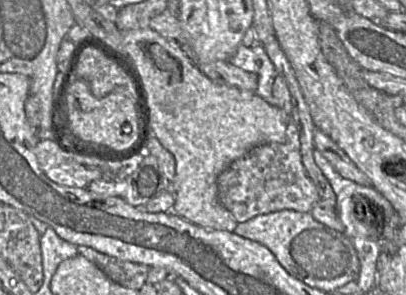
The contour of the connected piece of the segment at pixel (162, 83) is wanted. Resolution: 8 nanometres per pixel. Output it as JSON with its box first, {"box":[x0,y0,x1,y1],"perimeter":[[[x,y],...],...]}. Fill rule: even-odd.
{"box":[121,28,290,232],"perimeter":[[[151,28],[121,31],[121,36],[123,51],[135,66],[144,86],[151,134],[175,159],[175,202],[171,213],[202,228],[234,232],[238,222],[219,201],[217,178],[233,161],[242,158],[253,148],[284,142],[290,117],[256,93],[214,83],[199,71],[176,43]]]}

